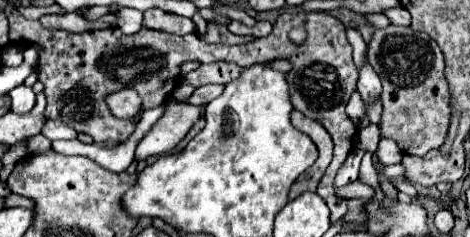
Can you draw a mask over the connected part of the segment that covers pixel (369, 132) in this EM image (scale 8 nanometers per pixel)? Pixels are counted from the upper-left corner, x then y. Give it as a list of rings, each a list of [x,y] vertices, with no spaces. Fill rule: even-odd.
[[[370,123],[368,127],[360,129],[358,131],[358,137],[356,137],[356,147],[362,149],[362,151],[370,151],[374,153],[376,151],[376,145],[380,141],[380,135],[378,135],[378,127],[374,123]]]

